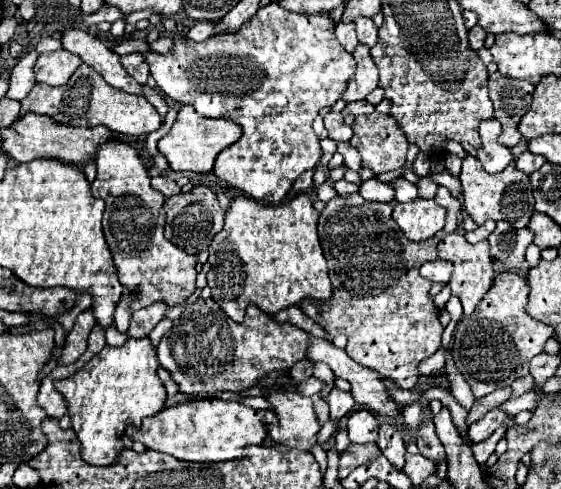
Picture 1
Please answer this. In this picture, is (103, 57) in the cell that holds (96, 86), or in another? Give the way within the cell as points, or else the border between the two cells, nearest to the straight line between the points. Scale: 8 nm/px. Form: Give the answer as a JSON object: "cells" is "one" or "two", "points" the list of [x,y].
{"cells":"two","points":[[83,64],[91,65],[96,69],[104,77],[106,83],[112,85],[113,88],[119,89],[124,93],[144,96]]}

